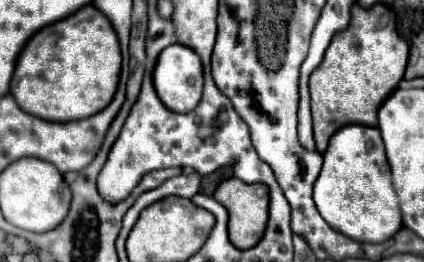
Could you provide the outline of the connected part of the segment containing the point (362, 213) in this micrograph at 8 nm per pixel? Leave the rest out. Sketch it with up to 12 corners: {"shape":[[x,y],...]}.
{"shape":[[378,128],[332,136],[314,204],[356,242],[402,214]]}

